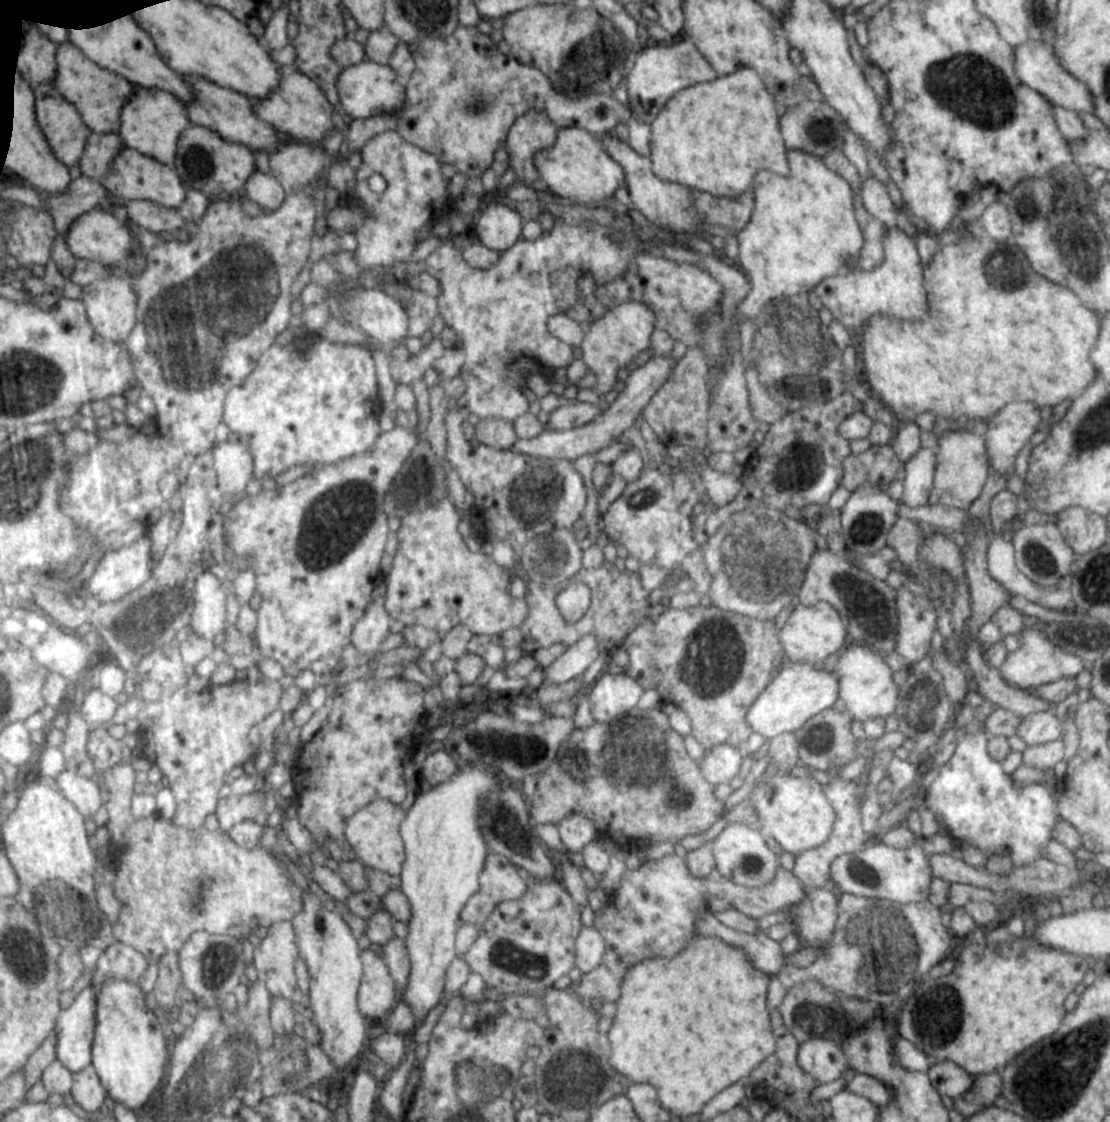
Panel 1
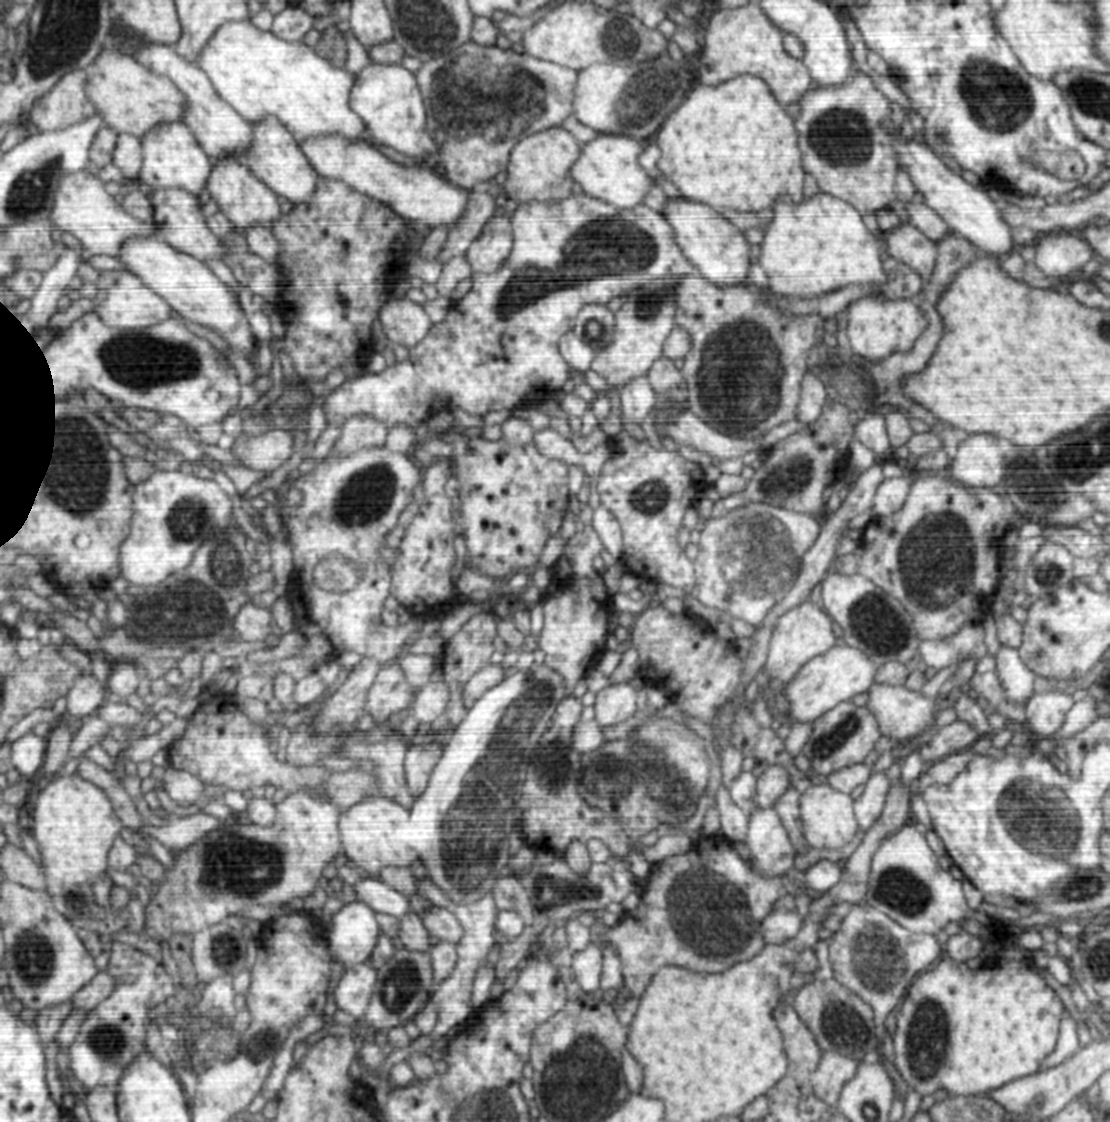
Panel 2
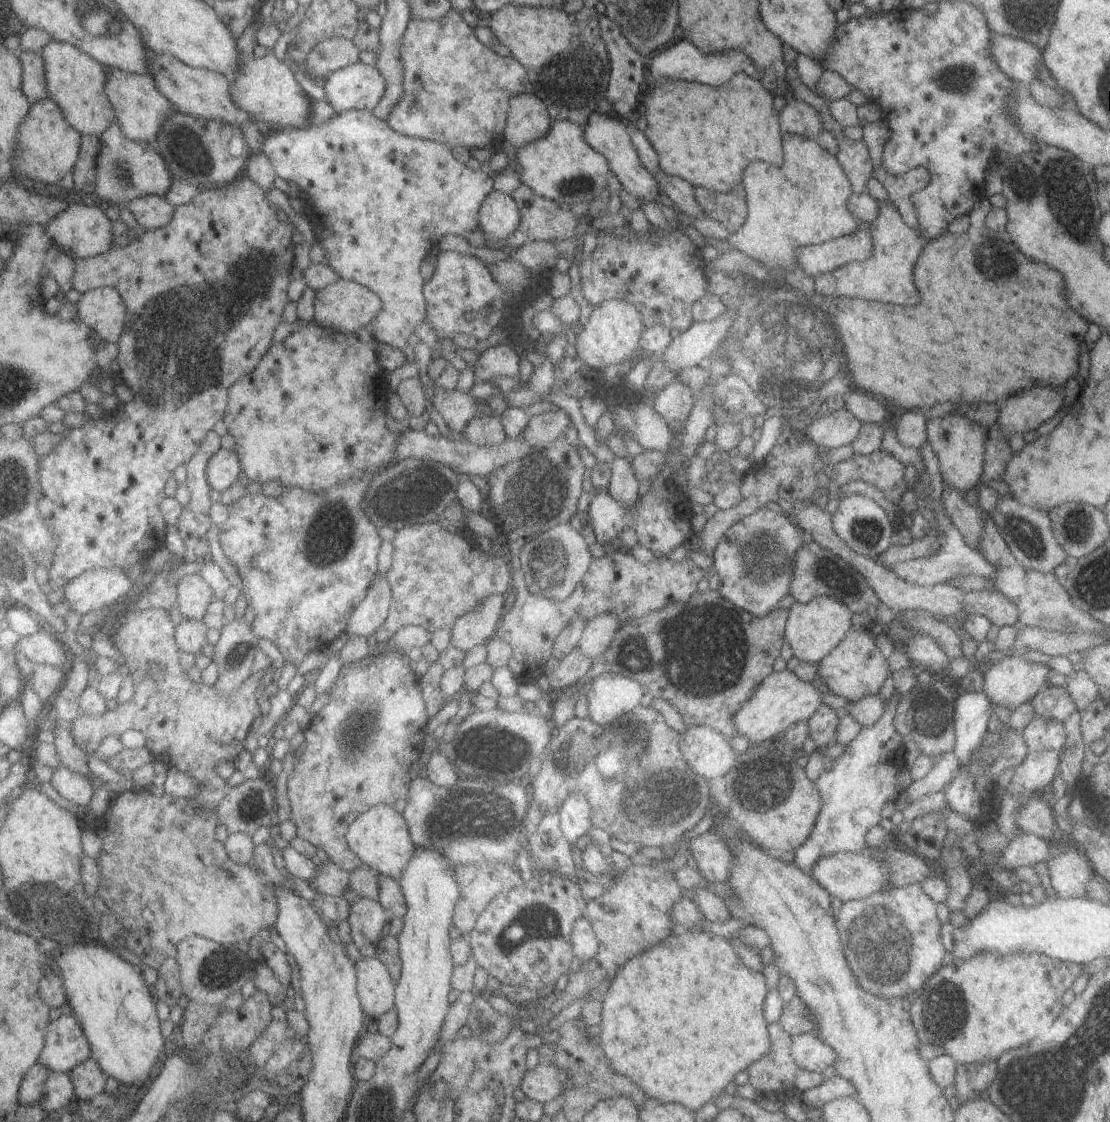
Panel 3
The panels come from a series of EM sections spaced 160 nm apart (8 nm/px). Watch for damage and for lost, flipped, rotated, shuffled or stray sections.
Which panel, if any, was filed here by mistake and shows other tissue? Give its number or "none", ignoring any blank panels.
none

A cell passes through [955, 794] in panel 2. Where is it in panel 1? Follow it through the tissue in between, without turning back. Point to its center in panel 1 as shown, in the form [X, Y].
[981, 806]

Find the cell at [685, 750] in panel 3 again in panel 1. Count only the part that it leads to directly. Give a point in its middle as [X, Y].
[719, 765]

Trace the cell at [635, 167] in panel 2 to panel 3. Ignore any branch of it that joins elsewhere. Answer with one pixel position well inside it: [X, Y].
[561, 167]

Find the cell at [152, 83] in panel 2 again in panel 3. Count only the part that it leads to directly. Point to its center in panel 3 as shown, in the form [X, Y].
[78, 83]

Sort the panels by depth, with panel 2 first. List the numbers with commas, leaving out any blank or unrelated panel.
2, 1, 3

